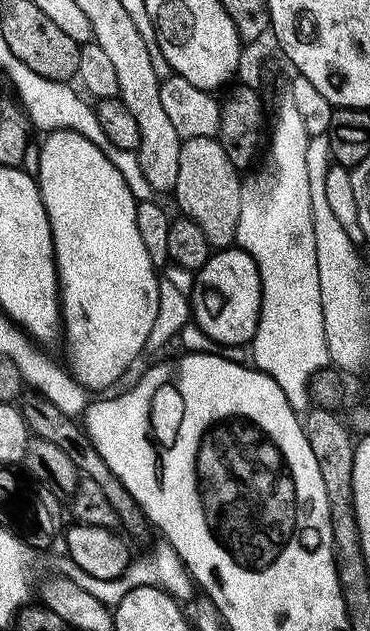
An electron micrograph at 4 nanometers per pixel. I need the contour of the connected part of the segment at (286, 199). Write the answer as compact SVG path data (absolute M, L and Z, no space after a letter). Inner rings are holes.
M289 97L282 99L268 137L272 173L258 178L255 182L247 180L241 186L242 208L235 232L235 244L237 248L247 251L254 259L259 267L259 279L262 283L259 323L250 342L253 364L261 373L270 375L278 383L295 411L304 413L310 407L308 383L311 377L320 369L327 368L331 361L329 347L326 345L325 321L322 319L313 212L310 202L310 179L307 176L306 154L310 135L303 126L303 120L295 110L292 99Z

